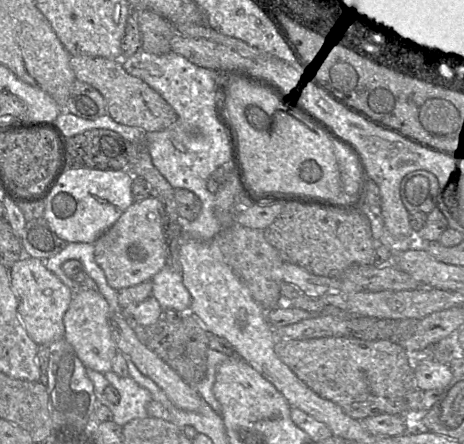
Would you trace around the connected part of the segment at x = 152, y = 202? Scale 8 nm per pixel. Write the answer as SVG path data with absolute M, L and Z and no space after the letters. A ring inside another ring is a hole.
M151 195L129 206L116 223L95 241L94 258L104 271L108 284L116 290L152 280L166 265L160 200Z

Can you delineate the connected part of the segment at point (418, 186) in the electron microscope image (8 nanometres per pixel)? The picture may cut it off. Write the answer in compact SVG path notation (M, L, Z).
M413 170L400 182L400 197L408 212L428 214L437 207L437 180L426 170Z

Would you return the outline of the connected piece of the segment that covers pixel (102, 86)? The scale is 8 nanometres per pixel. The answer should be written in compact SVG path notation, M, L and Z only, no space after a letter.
M71 55L70 65L76 79L95 87L104 97L107 114L118 123L148 131L164 130L177 121L173 107L153 88L138 77L130 75L121 60L99 56Z

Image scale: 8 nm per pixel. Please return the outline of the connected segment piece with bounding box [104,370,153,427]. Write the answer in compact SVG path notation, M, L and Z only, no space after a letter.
M112 370L104 374L109 385L113 386L120 396L117 404L108 401L108 406L117 425L123 427L134 419L147 418L146 407L153 400L151 393L139 386L130 376L122 378Z

